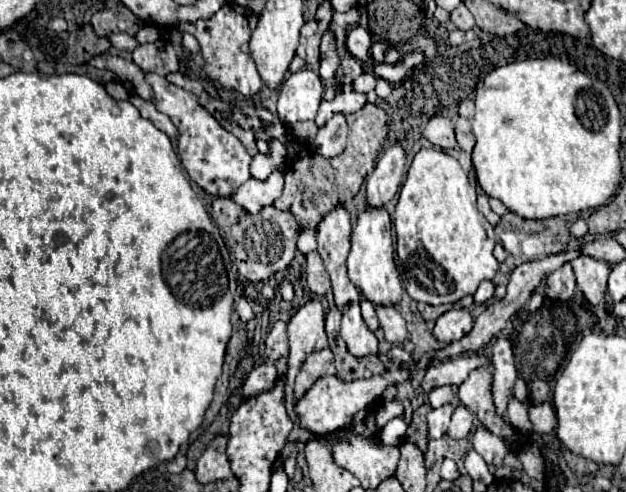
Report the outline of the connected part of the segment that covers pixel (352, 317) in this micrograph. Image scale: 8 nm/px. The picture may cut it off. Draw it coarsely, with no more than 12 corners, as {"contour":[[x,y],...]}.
{"contour":[[359,302],[345,308],[341,338],[357,358],[377,354],[379,342],[361,318]]}

